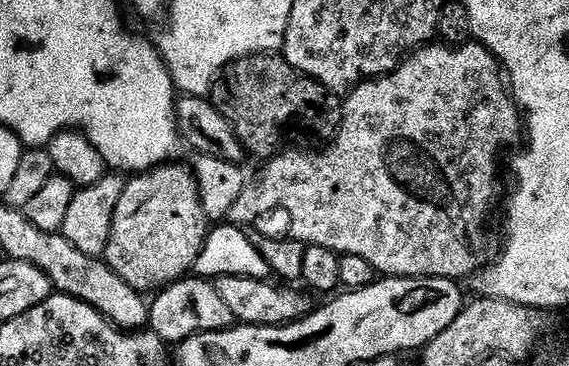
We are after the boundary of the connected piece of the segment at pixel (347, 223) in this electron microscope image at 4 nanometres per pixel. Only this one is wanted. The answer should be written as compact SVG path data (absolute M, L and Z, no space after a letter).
M435 41L426 47L412 50L395 70L387 75L380 75L374 79L367 79L351 88L342 100L343 120L339 123L339 131L324 151L310 155L307 151L287 149L274 156L266 164L260 179L255 179L244 186L241 197L233 201L233 209L229 209L227 219L236 225L255 225L262 215L275 211L280 207L287 211L291 218L290 238L299 240L304 245L324 247L339 255L356 255L365 257L369 265L373 265L376 273L383 277L406 277L409 279L454 279L463 281L466 275L471 275L484 266L485 259L479 254L487 243L487 235L483 226L499 199L499 183L495 178L499 175L499 154L506 147L511 147L515 142L520 142L525 131L525 123L521 112L505 82L504 72L495 54L480 43L468 41L459 46L444 45Z

